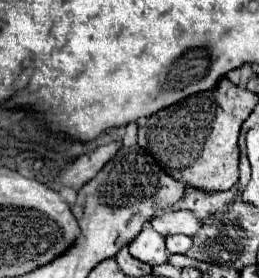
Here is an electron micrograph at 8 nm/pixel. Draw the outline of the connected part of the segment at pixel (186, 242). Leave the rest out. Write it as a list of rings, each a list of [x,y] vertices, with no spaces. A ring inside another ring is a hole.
[[[170,236],[166,238],[166,248],[170,254],[186,254],[192,248],[192,238],[190,236]]]

